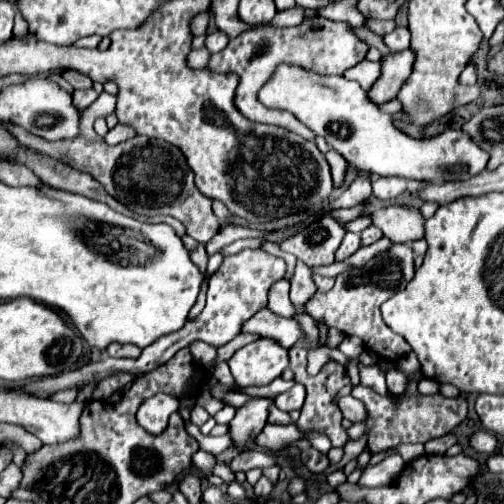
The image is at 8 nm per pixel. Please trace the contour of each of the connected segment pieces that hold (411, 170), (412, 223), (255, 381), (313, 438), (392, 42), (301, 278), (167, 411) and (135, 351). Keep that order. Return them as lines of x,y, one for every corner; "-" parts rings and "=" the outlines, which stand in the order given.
279,64
275,68
275,72
271,74
271,78
265,82
265,86
259,90
257,100
267,108
277,108
277,110
291,112
301,124
305,124
317,136
323,136
325,142
333,150
337,150
351,166
355,166
357,170
369,172
369,174
401,176
401,178
413,178
413,180
423,180
423,182
469,180
471,176
483,172
487,162
489,162
489,154
483,148
479,148
463,130
451,130
449,128
439,136
423,138
423,140
409,138
407,134
399,132
393,126
391,114
381,112
377,104
371,104
371,100
367,100
367,92
357,82
351,82
343,76
321,76
321,74
315,74
315,72
305,70
301,66
=
391,204
371,214
373,224
393,242
413,242
425,236
425,218
421,212
407,204
=
259,338
239,348
229,360
231,374
237,386
263,386
279,378
289,366
287,350
279,348
271,338
=
301,432
301,438
311,442
311,446
319,450
319,452
323,452
323,454
327,454
329,448
331,448
329,438
325,434
321,434
321,432
307,432
307,436
305,436
305,432
=
397,26
391,34
383,36
383,42
391,52
405,50
405,48
409,48
409,30
405,26
=
297,262
295,276
291,278
291,304
293,306
303,306
313,294
317,292
317,286
311,278
309,268
303,262
=
155,394
153,398
145,400
137,410
137,422
151,434
163,432
167,428
167,420
173,412
177,412
179,400
169,394
=
111,344
111,348
107,348
105,352
113,358
135,358
141,354
141,350
133,344

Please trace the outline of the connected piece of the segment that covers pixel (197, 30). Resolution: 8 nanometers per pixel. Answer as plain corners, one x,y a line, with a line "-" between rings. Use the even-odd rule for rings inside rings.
203,12
198,14
191,22
191,31
194,36
199,36
207,33
210,13

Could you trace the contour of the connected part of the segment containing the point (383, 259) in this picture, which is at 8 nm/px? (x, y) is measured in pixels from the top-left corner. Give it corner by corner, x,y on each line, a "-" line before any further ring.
393,244
389,250
375,256
363,268
351,268
351,270
341,272
335,278
335,286
329,292
317,292
305,304
305,308
313,318
323,320
327,326
337,328
343,334
359,336
363,340
365,348
375,352
379,358
389,360
389,362
397,362
407,352
411,352
411,348
403,338
399,338
395,332
391,332
385,326
379,308
395,292
403,290
407,286
407,282
413,278
413,274
415,274
415,268
413,268
411,246
409,244

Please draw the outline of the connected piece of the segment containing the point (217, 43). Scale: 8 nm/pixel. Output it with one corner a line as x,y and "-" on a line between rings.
215,30
213,34
207,34
207,38
205,38
205,48
209,50
209,54
215,54
215,52
219,52
221,48
225,48
227,42
229,42
229,38
227,38
223,32

